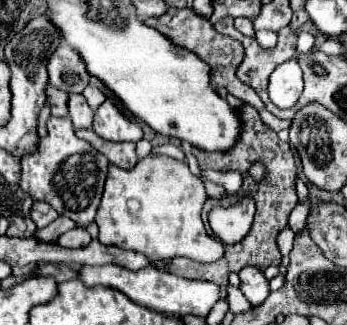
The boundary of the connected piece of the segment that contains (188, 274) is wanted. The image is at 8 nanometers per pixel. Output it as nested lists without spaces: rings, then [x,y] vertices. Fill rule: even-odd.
[[[244,104],[240,108],[240,120],[242,120],[242,134],[240,134],[240,138],[238,138],[238,142],[234,144],[232,150],[222,154],[222,152],[202,152],[202,150],[194,148],[192,154],[196,156],[200,168],[212,168],[212,170],[228,168],[228,170],[238,170],[244,176],[244,184],[242,184],[242,188],[240,188],[240,192],[236,196],[226,196],[222,200],[212,200],[212,198],[206,200],[204,210],[202,210],[202,220],[204,220],[204,226],[208,230],[208,234],[210,234],[208,212],[212,208],[216,208],[216,206],[232,206],[232,204],[236,204],[238,198],[254,194],[254,192],[260,192],[260,194],[266,194],[266,196],[264,198],[254,198],[254,202],[256,202],[254,224],[250,228],[250,232],[240,242],[236,242],[232,246],[230,244],[224,246],[226,252],[218,262],[202,264],[202,262],[194,262],[194,260],[188,260],[188,258],[174,258],[174,260],[168,262],[172,274],[178,274],[182,278],[208,280],[208,282],[214,282],[218,286],[226,286],[228,284],[228,274],[230,272],[240,272],[246,266],[256,266],[258,270],[266,270],[268,266],[280,266],[282,256],[280,256],[278,246],[276,246],[276,236],[278,236],[278,232],[282,228],[286,228],[288,216],[296,206],[296,164],[294,164],[294,154],[292,154],[292,148],[290,148],[288,142],[282,142],[272,128],[266,128],[266,124],[260,120],[260,114],[252,106]],[[256,160],[262,160],[266,164],[266,170],[268,170],[266,180],[260,182],[260,184],[254,182],[248,176],[248,168]]]

